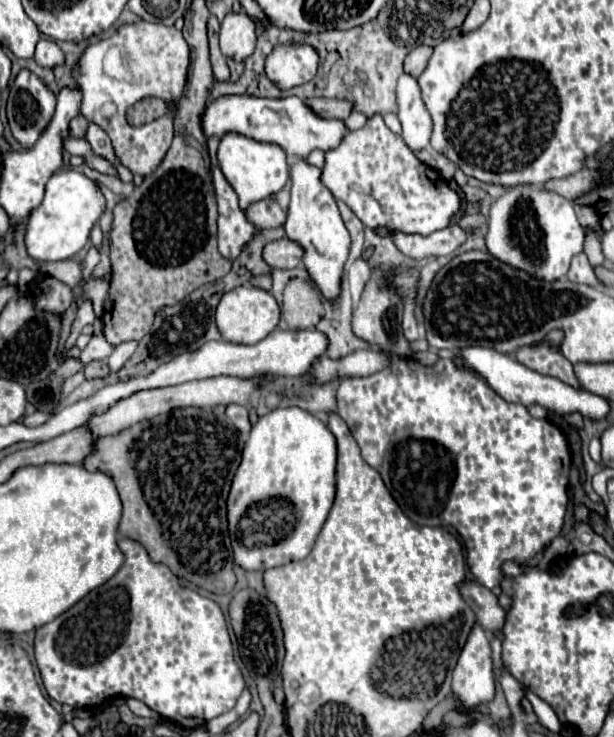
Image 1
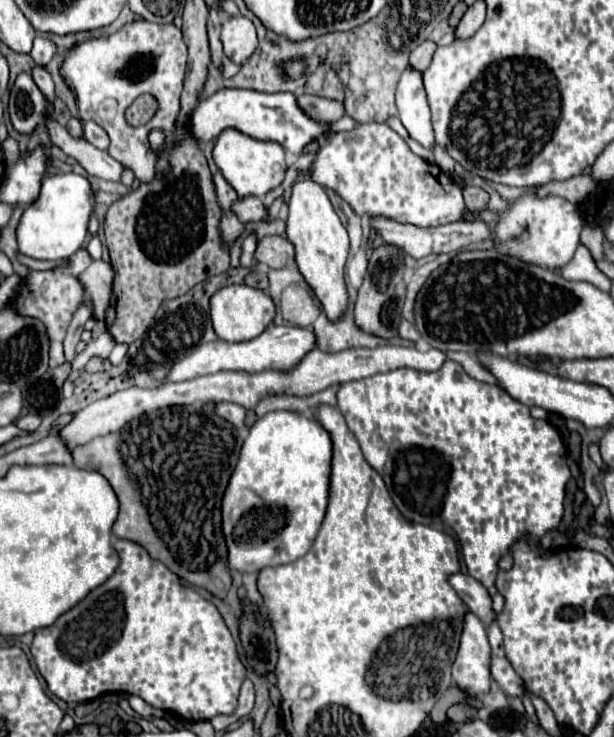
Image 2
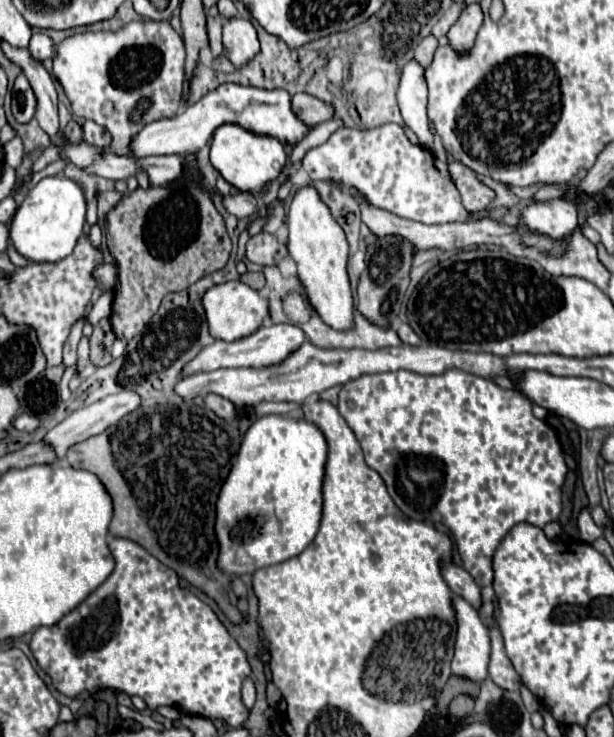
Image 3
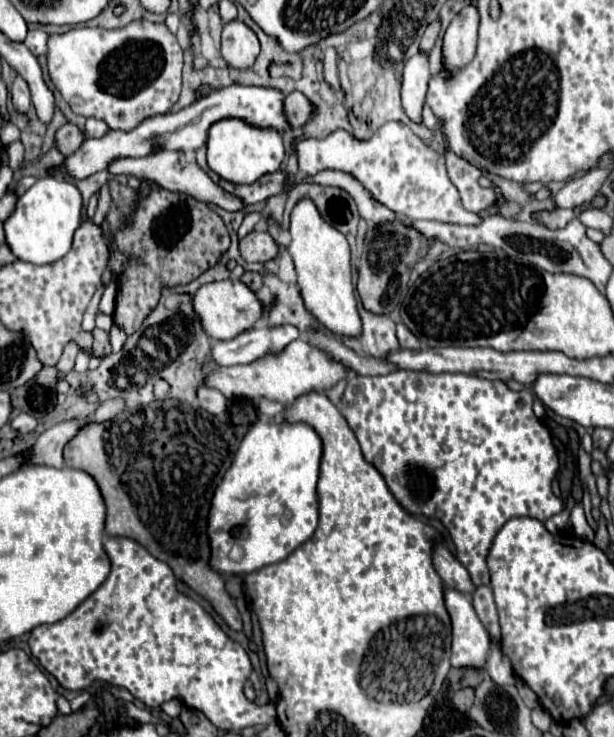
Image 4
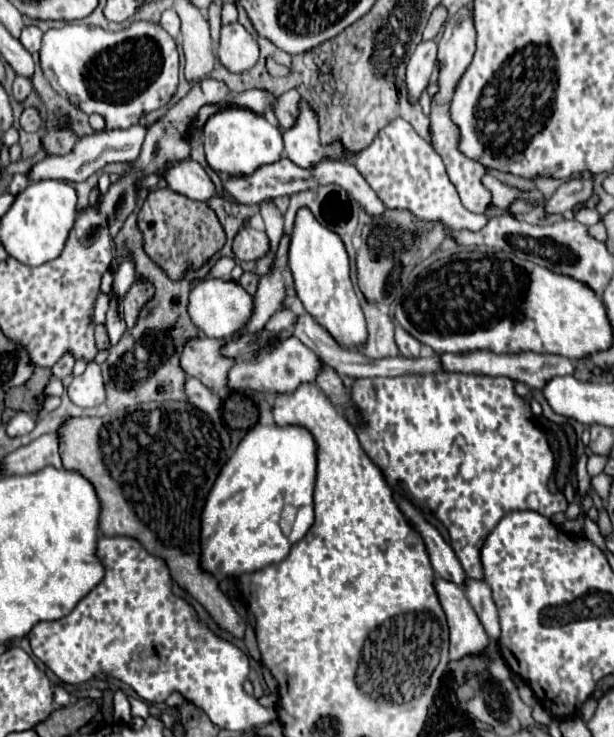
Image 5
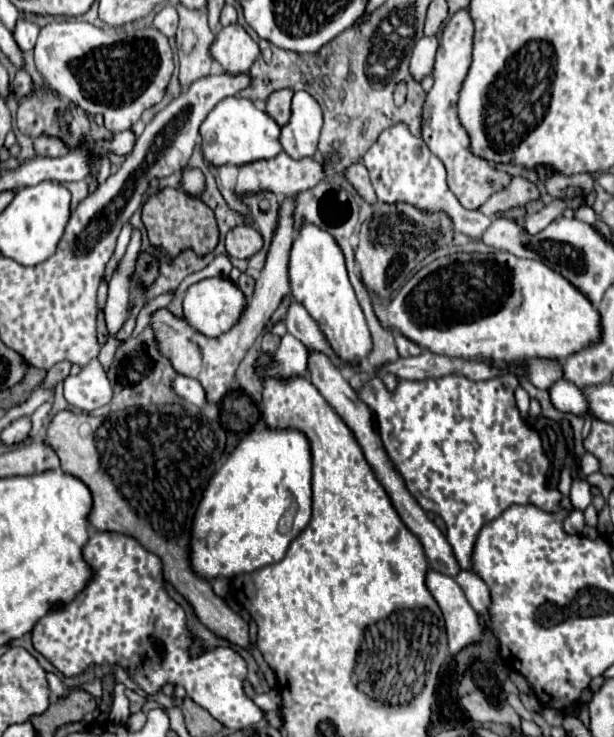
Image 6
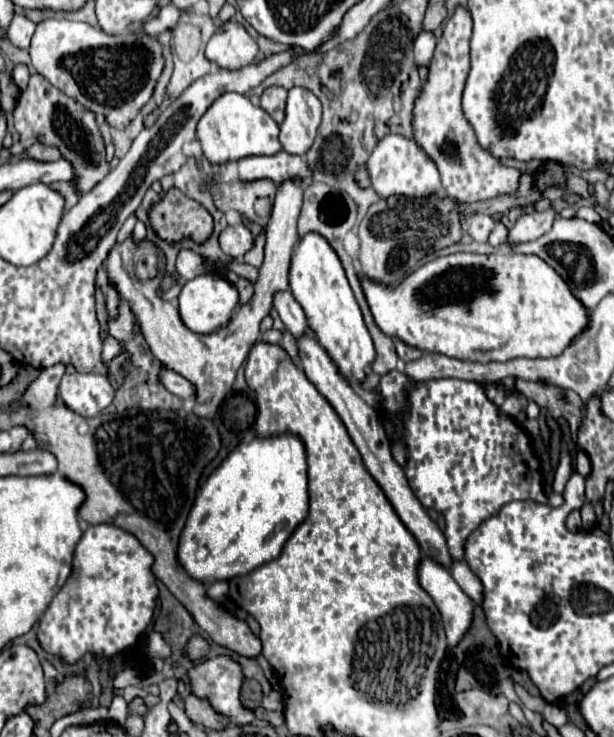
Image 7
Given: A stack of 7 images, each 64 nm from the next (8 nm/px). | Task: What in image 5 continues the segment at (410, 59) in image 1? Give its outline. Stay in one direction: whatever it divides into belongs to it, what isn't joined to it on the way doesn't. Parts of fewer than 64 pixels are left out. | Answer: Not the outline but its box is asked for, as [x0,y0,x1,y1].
[424,4,448,40]

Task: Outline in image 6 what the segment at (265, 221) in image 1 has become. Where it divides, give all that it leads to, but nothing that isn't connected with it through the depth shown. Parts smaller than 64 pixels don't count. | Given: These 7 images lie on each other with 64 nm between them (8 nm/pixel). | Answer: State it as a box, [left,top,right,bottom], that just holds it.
[182,170,204,194]

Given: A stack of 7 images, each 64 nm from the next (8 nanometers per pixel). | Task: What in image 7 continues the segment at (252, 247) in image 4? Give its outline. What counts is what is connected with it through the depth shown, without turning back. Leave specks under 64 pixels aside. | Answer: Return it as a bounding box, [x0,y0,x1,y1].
[218,224,254,260]

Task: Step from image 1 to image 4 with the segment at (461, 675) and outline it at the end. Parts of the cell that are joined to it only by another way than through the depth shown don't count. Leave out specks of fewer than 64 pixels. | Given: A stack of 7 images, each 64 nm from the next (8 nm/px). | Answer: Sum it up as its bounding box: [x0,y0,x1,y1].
[444,586,490,668]

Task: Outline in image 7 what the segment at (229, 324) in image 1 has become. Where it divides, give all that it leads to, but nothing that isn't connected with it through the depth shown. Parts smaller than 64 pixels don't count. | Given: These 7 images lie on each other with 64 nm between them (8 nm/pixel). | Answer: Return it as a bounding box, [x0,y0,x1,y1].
[178,274,238,334]

